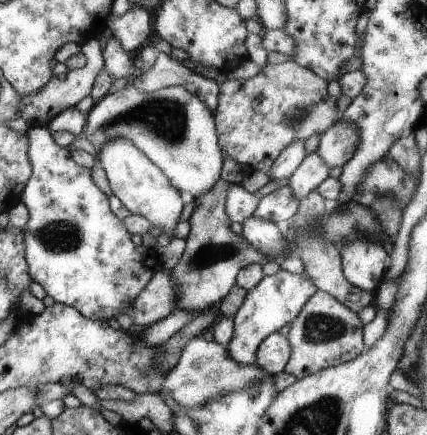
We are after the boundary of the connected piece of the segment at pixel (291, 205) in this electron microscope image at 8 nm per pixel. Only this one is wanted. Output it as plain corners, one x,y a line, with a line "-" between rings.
282,185
278,189
262,196
254,209
252,216
266,218
278,223
280,220
288,220
297,210
299,201
288,186

